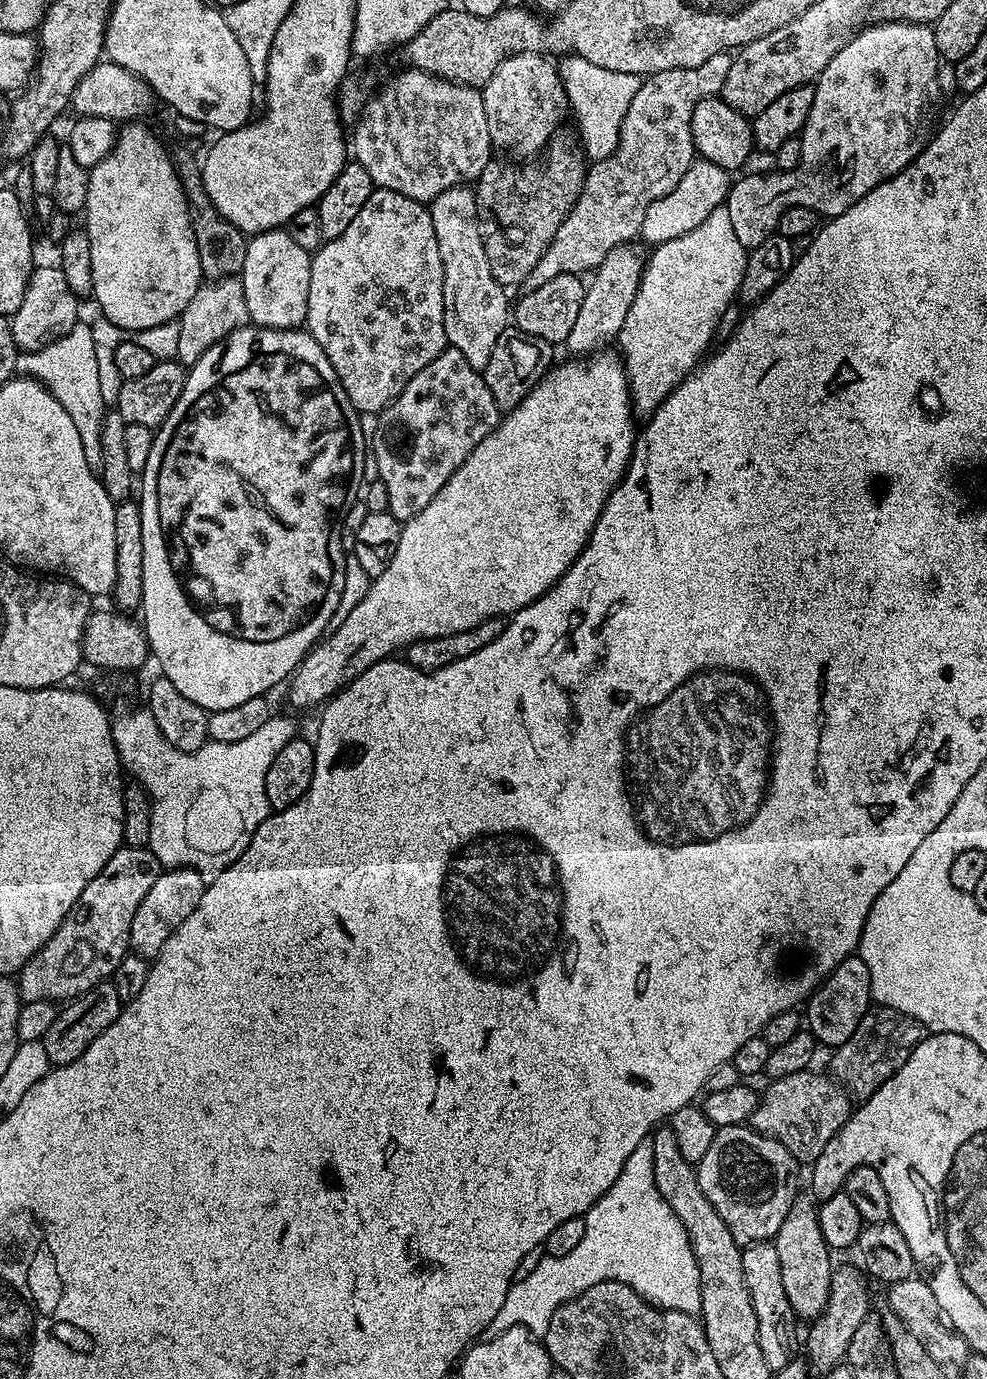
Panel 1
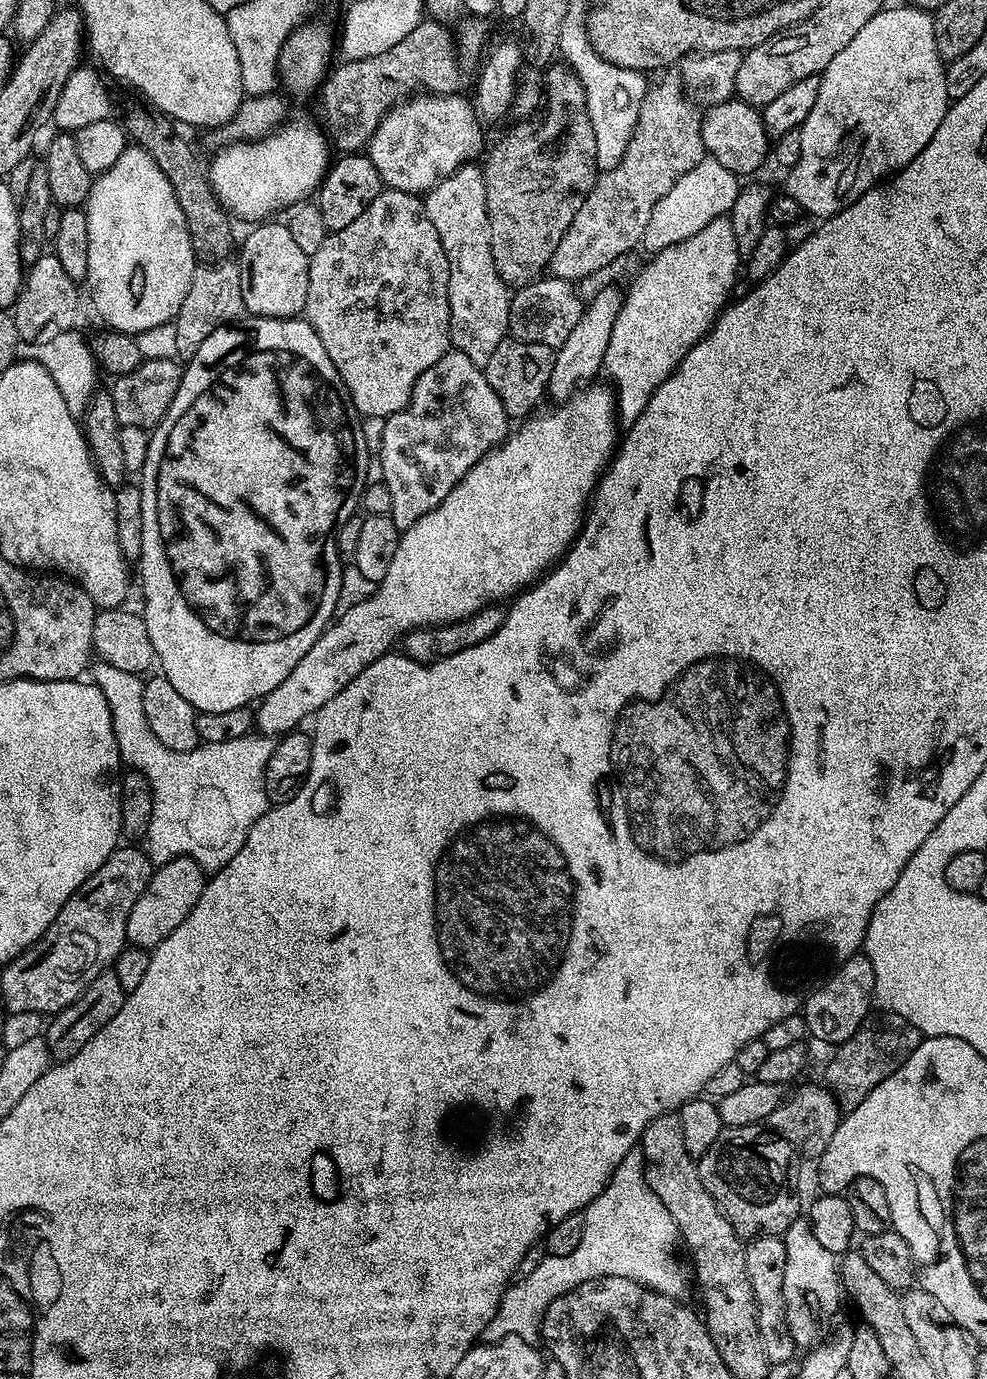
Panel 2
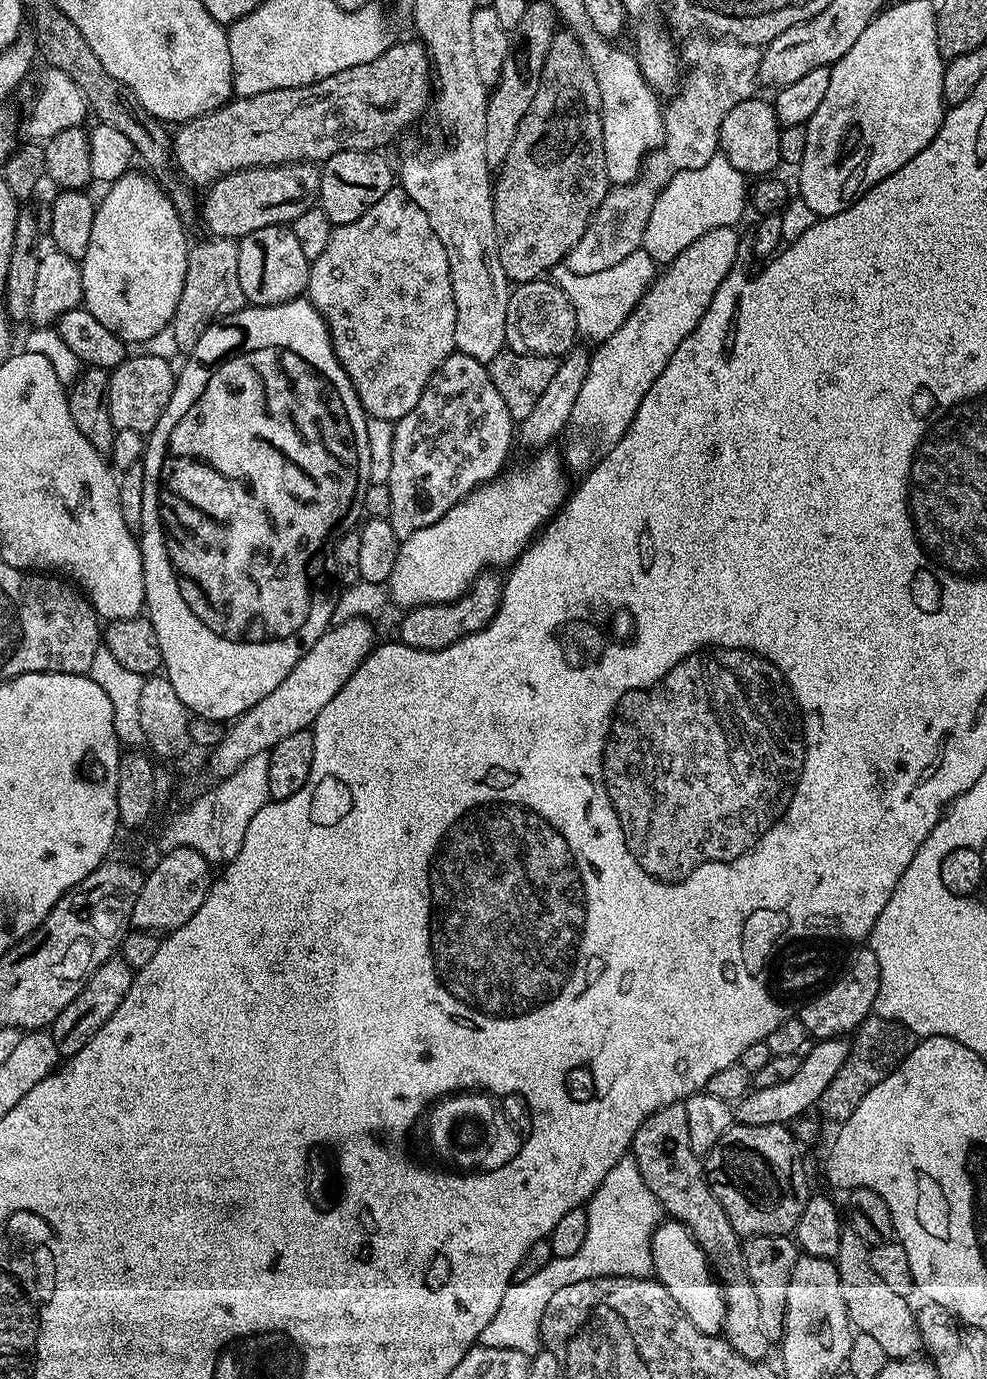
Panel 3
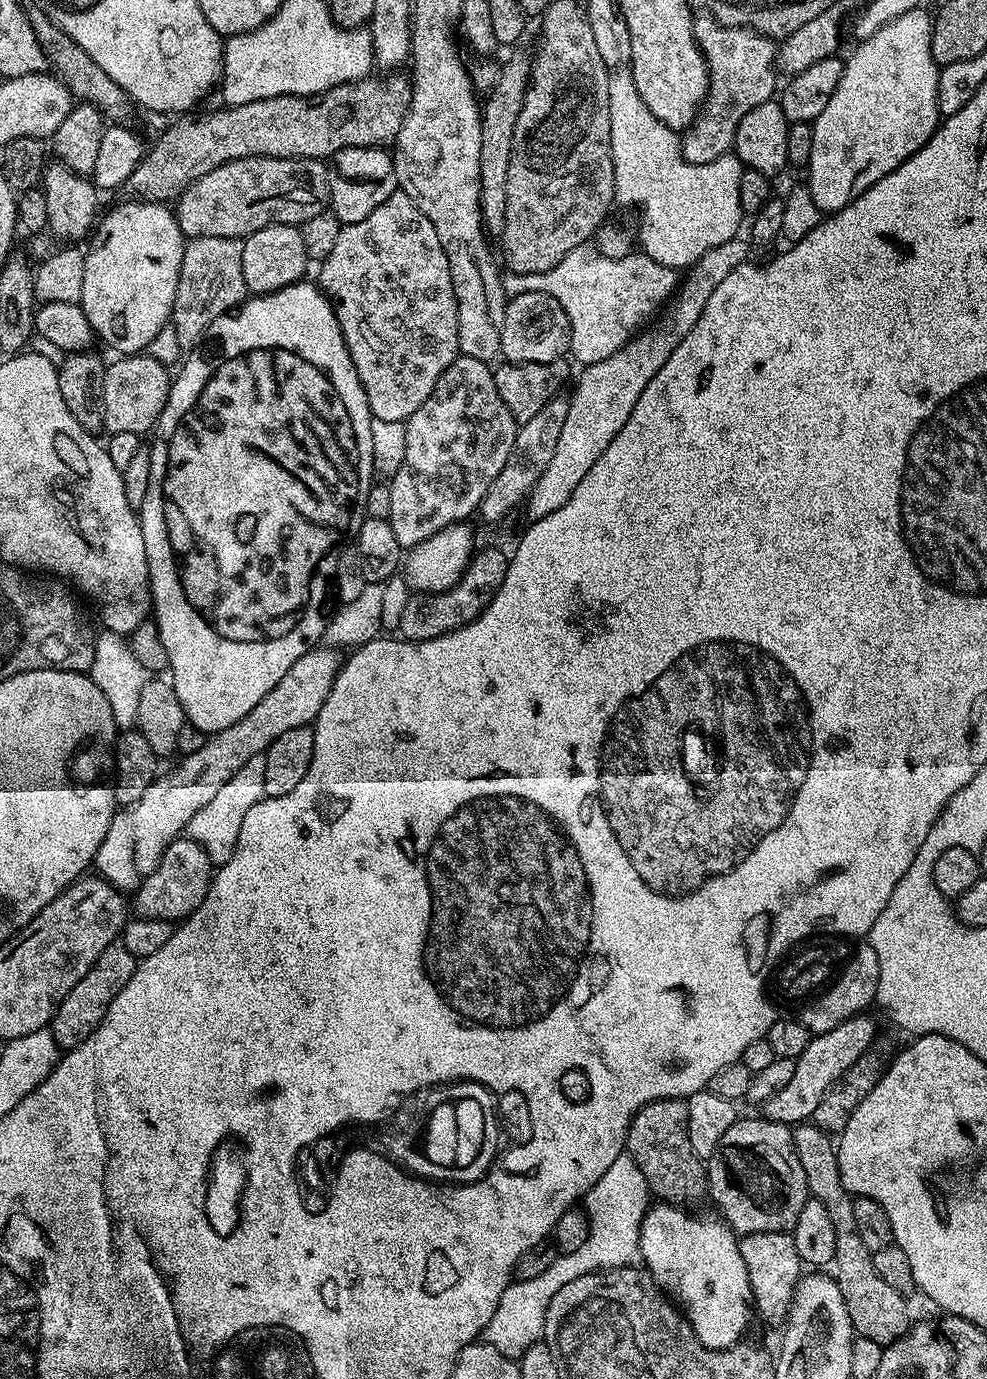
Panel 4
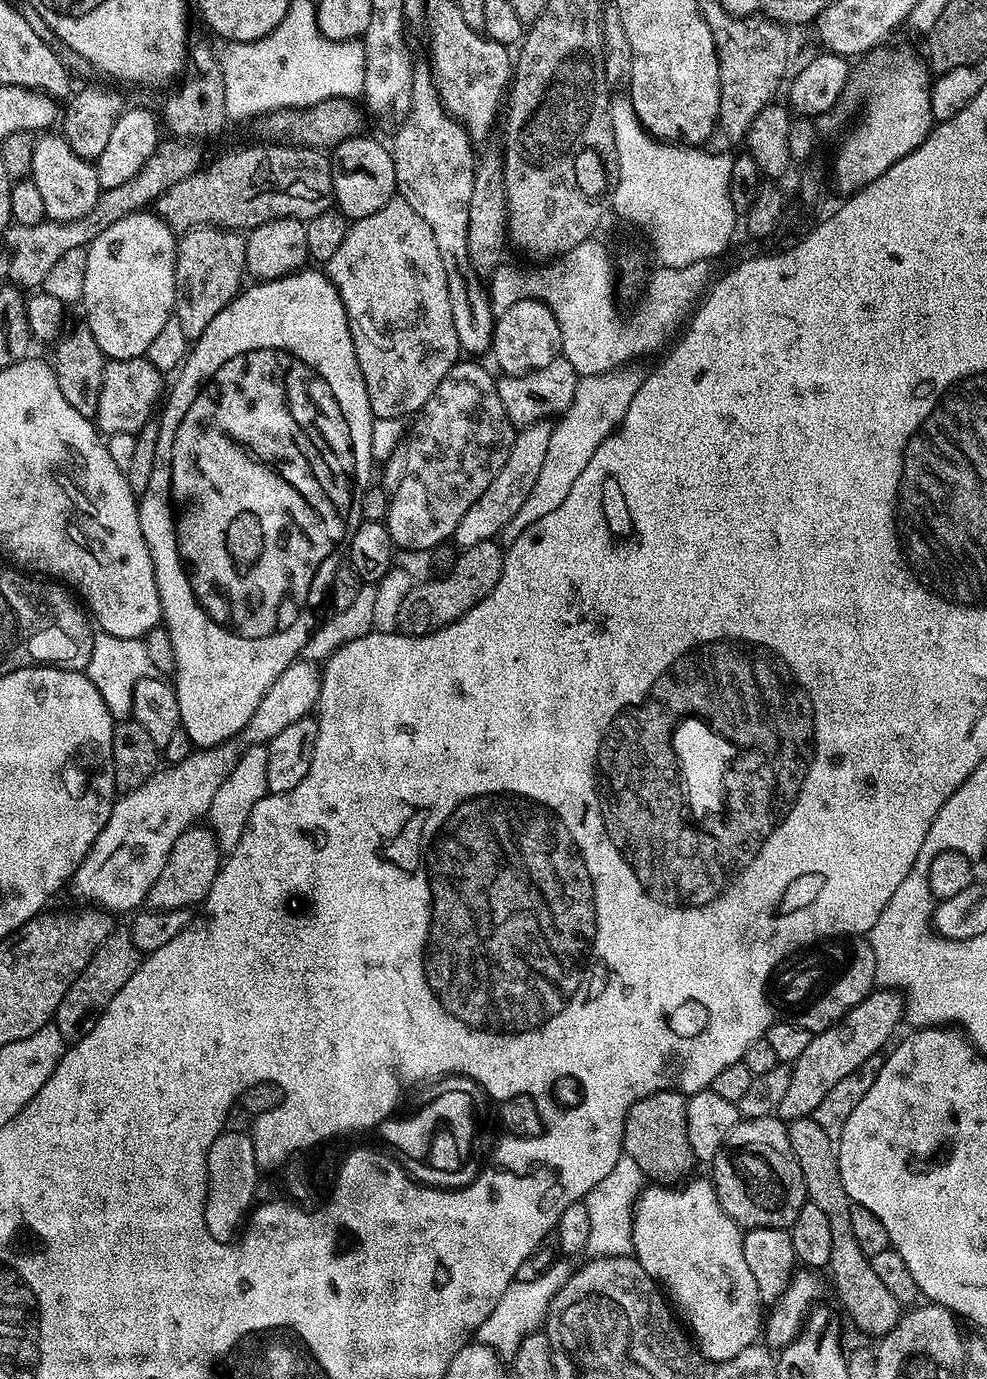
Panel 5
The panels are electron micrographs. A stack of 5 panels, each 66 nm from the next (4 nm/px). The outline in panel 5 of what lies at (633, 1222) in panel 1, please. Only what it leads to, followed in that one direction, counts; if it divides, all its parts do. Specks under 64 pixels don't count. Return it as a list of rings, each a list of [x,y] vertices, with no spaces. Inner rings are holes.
[[[621,1155],[614,1162],[610,1174],[590,1190],[586,1198],[590,1210],[590,1242],[586,1252],[589,1257],[626,1256],[632,1252],[632,1215],[636,1209],[636,1199],[646,1187],[646,1177],[638,1170],[634,1158]],[[564,1258],[557,1259],[538,1278],[530,1278],[530,1282],[513,1280],[510,1287],[498,1298],[498,1306],[490,1310],[486,1322],[478,1326],[474,1333],[475,1343],[484,1344],[490,1350],[494,1350],[501,1360],[511,1361],[512,1355],[518,1350],[522,1338],[526,1338],[531,1332],[537,1331],[545,1323],[548,1315],[548,1307],[558,1290],[568,1281],[570,1275],[569,1261]]]

